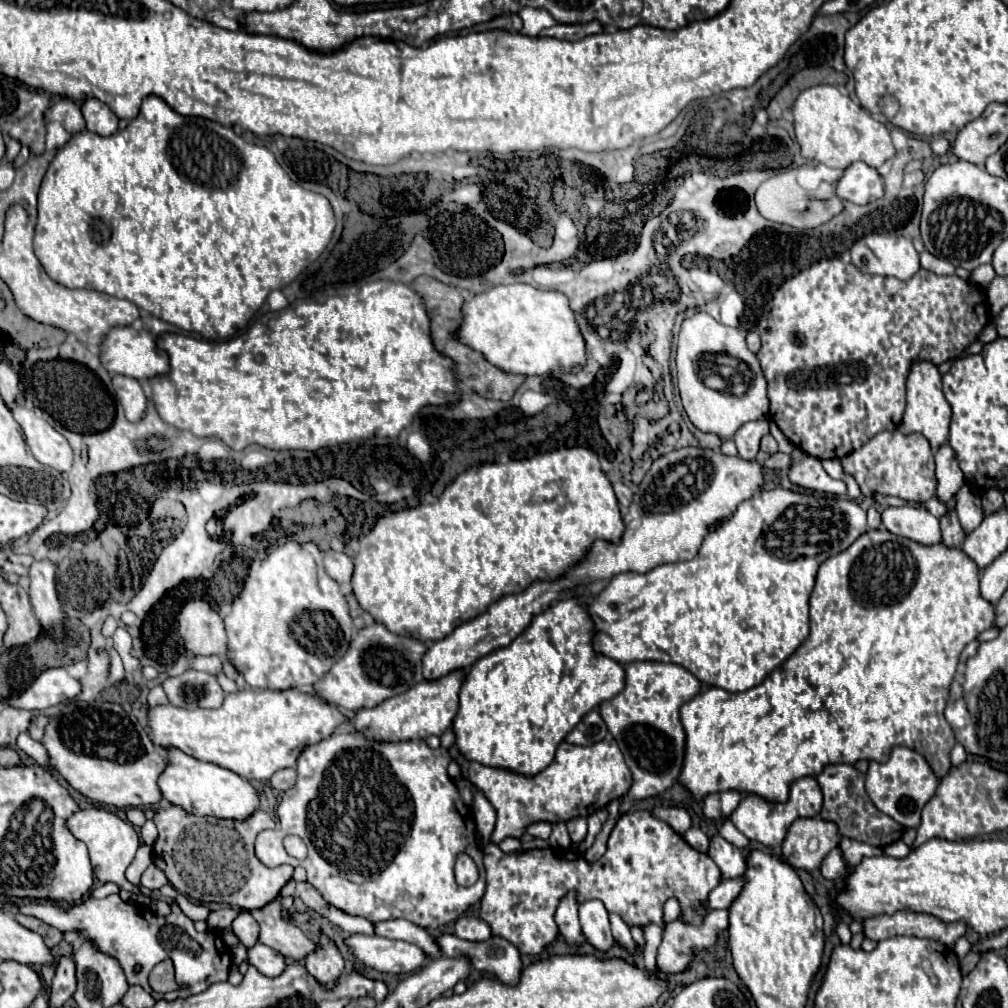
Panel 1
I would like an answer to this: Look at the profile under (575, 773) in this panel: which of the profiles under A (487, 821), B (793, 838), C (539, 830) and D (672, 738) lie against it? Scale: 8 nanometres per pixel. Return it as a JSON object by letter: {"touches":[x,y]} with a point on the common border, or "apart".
{"A":{"touches":[493,809]},"B":"apart","C":{"touches":[537,821]},"D":{"touches":[625,763]}}

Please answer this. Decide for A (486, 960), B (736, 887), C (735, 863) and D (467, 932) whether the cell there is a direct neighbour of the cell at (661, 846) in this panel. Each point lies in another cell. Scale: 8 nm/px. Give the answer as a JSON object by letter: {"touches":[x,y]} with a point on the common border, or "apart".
{"A":{"touches":[508,941]},"B":{"touches":[710,893]},"C":{"touches":[716,864]},"D":{"touches":[485,923]}}

